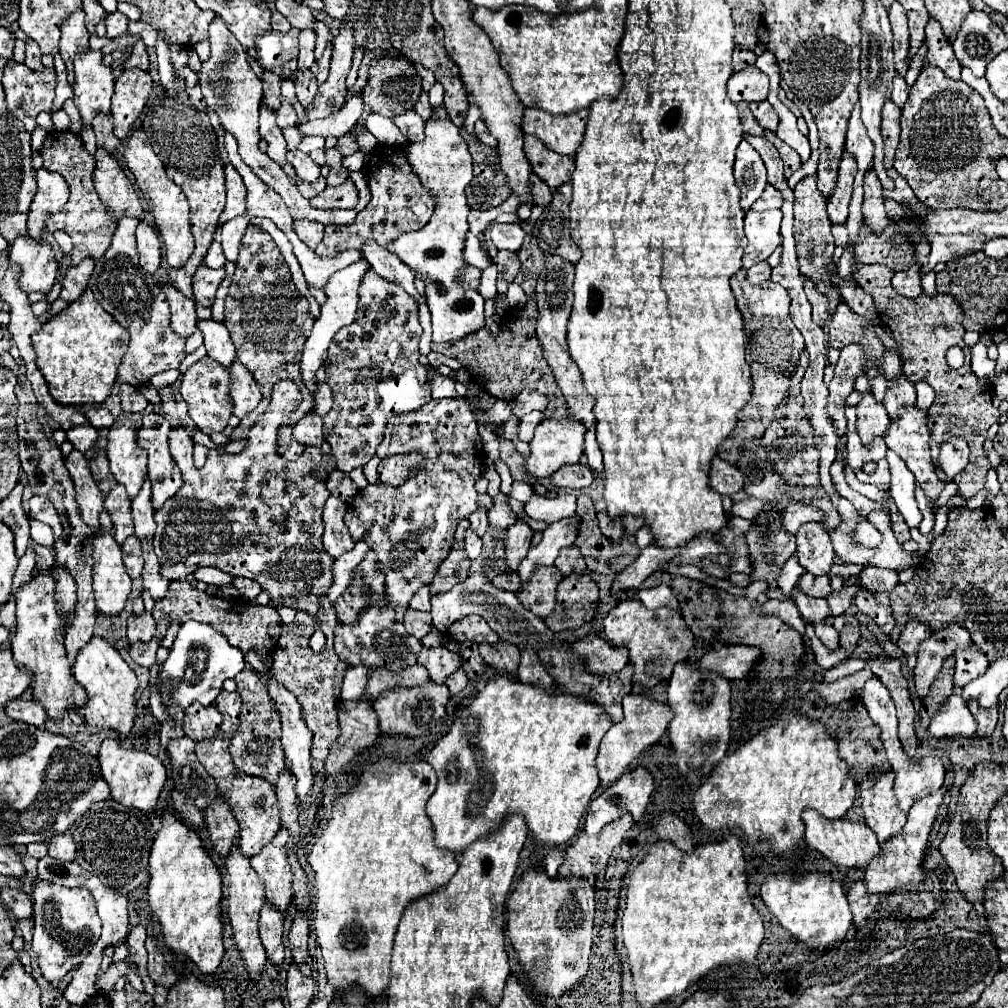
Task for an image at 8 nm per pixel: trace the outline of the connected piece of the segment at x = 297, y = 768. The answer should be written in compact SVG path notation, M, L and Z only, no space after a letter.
M270 678L270 682L268 682L268 692L280 712L282 748L284 748L286 760L290 764L290 772L298 780L296 782L298 800L304 804L314 786L314 774L312 774L312 764L310 764L312 732L306 728L306 724L300 716L300 704L292 692L288 692L274 678Z

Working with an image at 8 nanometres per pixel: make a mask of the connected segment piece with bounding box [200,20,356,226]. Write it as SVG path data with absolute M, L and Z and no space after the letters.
M212 20L208 42L210 42L210 58L206 62L202 62L202 70L200 70L202 94L204 94L208 108L220 116L224 130L236 138L242 160L254 170L254 174L258 174L272 190L276 190L284 198L294 220L306 218L306 220L314 220L314 222L326 224L326 226L328 224L352 224L356 218L356 210L316 210L316 208L312 208L310 202L298 192L296 184L292 184L292 180L282 172L282 168L276 162L272 162L264 152L260 152L260 148L258 148L258 142L260 142L258 112L260 112L260 100L262 100L262 80L252 72L248 58L246 58L246 49L242 47L242 44L238 44L238 40L234 40L234 34L226 28L226 24L222 20Z

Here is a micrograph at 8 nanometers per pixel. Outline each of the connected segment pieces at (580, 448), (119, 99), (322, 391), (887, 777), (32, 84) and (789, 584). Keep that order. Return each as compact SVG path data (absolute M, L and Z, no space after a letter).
M542 420L530 440L526 472L534 478L546 478L564 464L576 464L584 452L584 434L582 422Z
M140 68L122 70L116 80L116 90L112 96L112 120L114 136L124 140L130 132L130 126L140 116L146 106L146 100L152 92L152 78Z
M318 384L316 392L314 392L314 412L323 418L326 412L330 411L330 406L332 406L330 386L328 384Z
M888 772L876 780L864 780L860 784L864 822L878 836L880 844L896 836L906 824L906 814L898 810L892 780L894 774Z
M10 60L2 74L2 86L8 110L24 122L28 132L32 132L36 128L36 116L52 108L56 74L48 68L32 72L26 64Z
M792 556L792 558L784 564L782 574L780 574L780 578L778 578L780 590L782 590L784 594L790 594L802 574L804 574L804 568L802 568L802 564L798 562L798 556Z

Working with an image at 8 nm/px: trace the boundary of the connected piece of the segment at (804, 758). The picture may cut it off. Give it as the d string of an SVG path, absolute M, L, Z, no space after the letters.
M800 714L780 716L778 722L754 738L750 738L742 748L734 754L724 756L708 780L698 788L694 794L694 814L698 816L700 824L708 834L724 834L734 832L736 828L746 836L748 846L756 854L766 852L780 852L788 854L798 850L800 842L804 840L804 824L802 812L806 808L816 810L820 816L828 820L844 818L850 806L854 804L856 784L848 776L846 764L840 760L834 738L824 730L820 722L810 722Z

